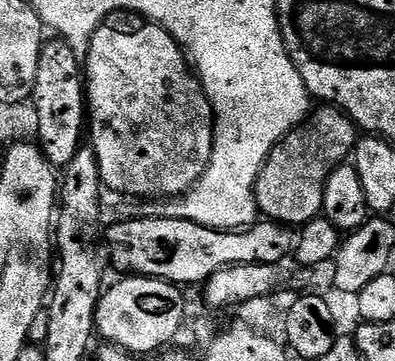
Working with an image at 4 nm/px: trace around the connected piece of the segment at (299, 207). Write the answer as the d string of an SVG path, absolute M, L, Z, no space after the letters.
M320 106L289 136L283 136L268 155L256 183L256 207L261 217L283 226L303 226L324 211L326 182L339 164L353 155L356 123L335 106Z

